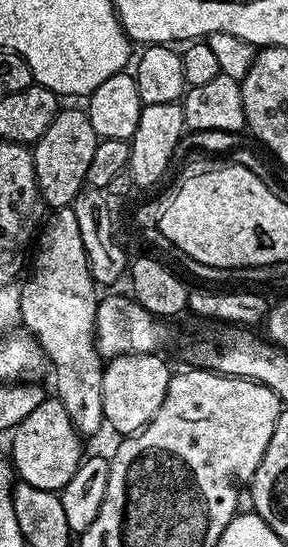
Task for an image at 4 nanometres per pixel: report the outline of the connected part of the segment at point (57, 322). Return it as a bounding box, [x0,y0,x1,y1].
[19,207,105,436]

